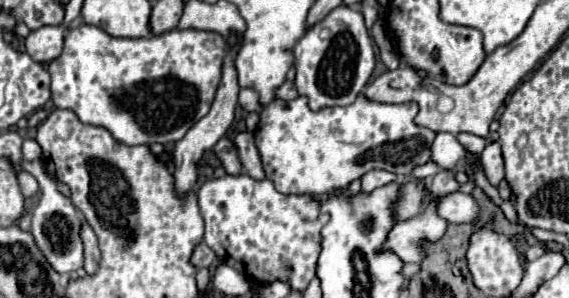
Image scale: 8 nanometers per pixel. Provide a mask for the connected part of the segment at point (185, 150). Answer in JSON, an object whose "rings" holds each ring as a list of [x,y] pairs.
{"rings":[[[227,49],[227,55],[225,55],[225,61],[223,61],[223,77],[221,77],[221,83],[219,83],[219,89],[217,89],[217,97],[211,105],[211,111],[201,119],[197,121],[197,125],[193,125],[193,129],[189,129],[189,133],[177,141],[175,145],[175,153],[173,153],[173,159],[175,159],[175,189],[179,195],[185,195],[187,191],[191,191],[195,187],[195,181],[197,181],[197,163],[199,159],[203,157],[205,151],[209,151],[223,135],[227,135],[231,123],[233,123],[233,113],[235,113],[235,105],[237,105],[237,95],[239,95],[239,85],[237,85],[237,69],[233,69],[233,49]]]}

